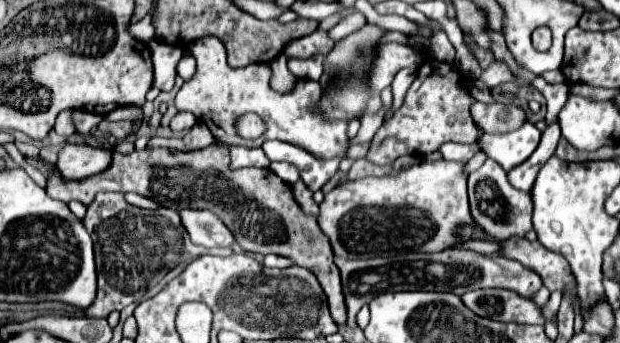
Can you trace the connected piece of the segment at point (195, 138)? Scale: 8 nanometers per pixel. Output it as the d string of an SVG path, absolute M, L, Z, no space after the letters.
M195 123L187 135L183 137L153 137L149 147L169 147L171 151L191 151L191 149L203 149L215 143L209 127L205 123Z

